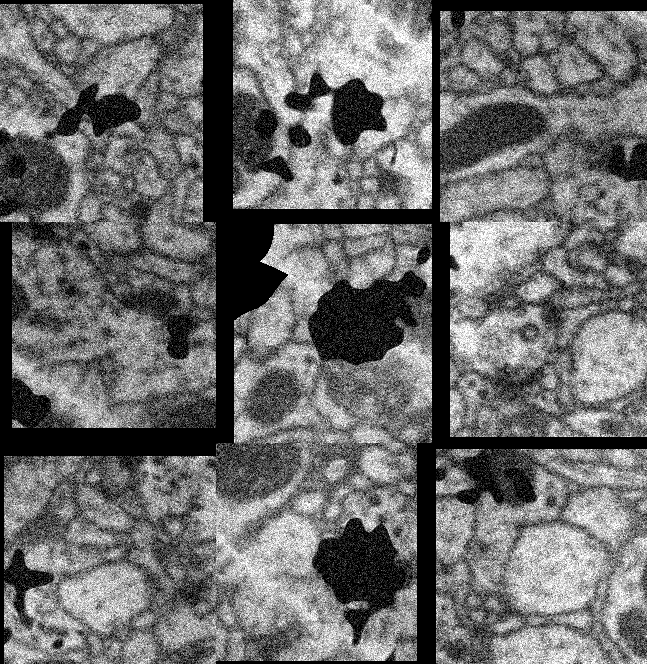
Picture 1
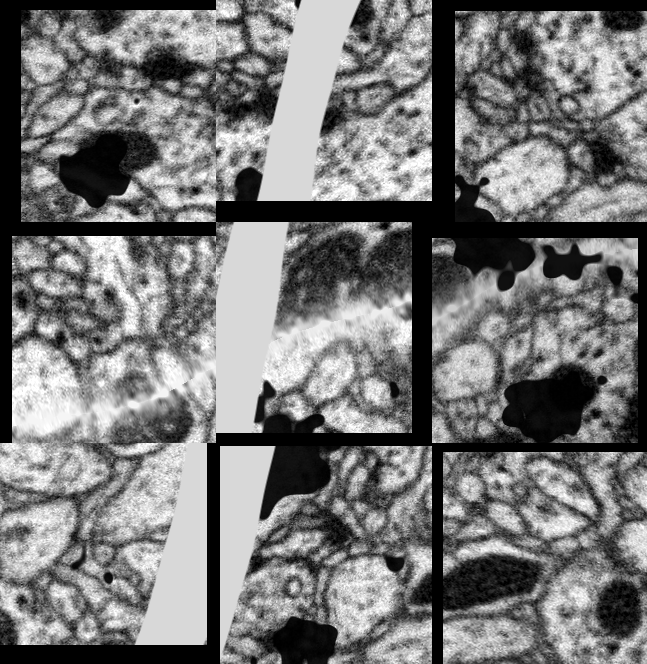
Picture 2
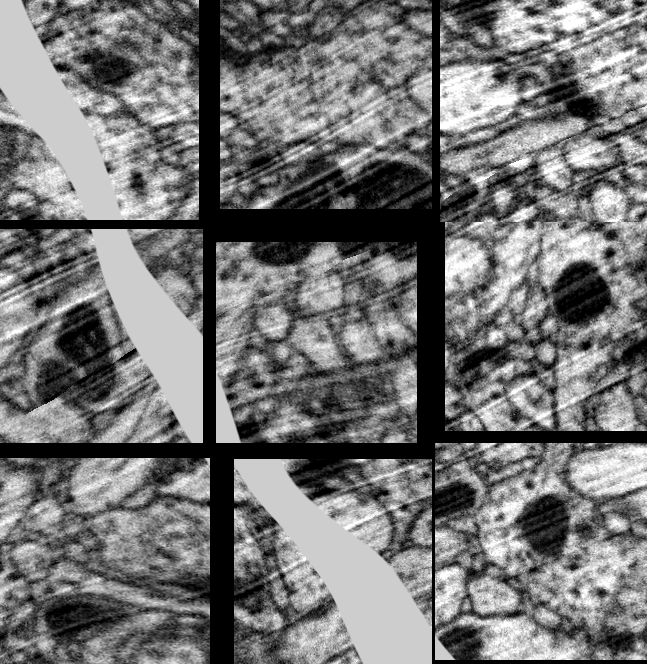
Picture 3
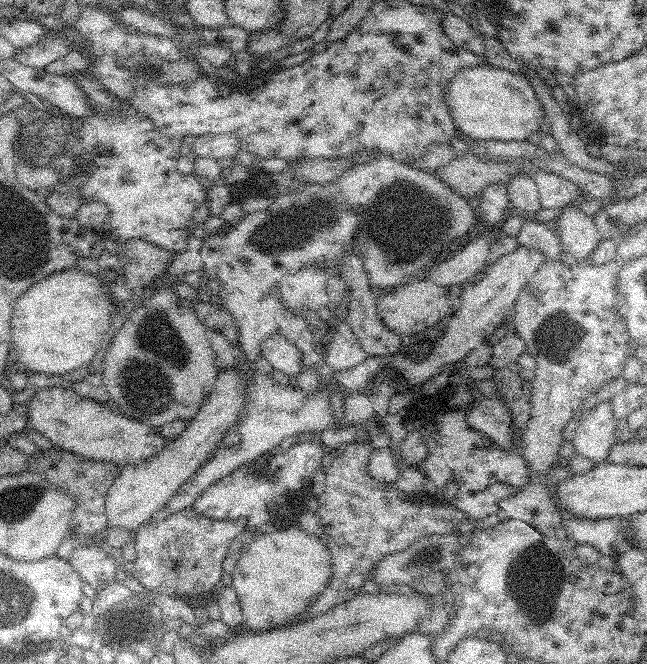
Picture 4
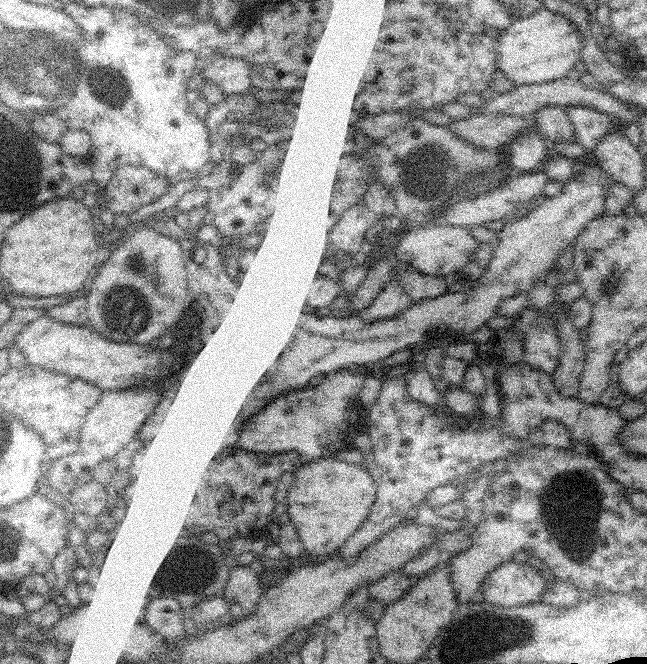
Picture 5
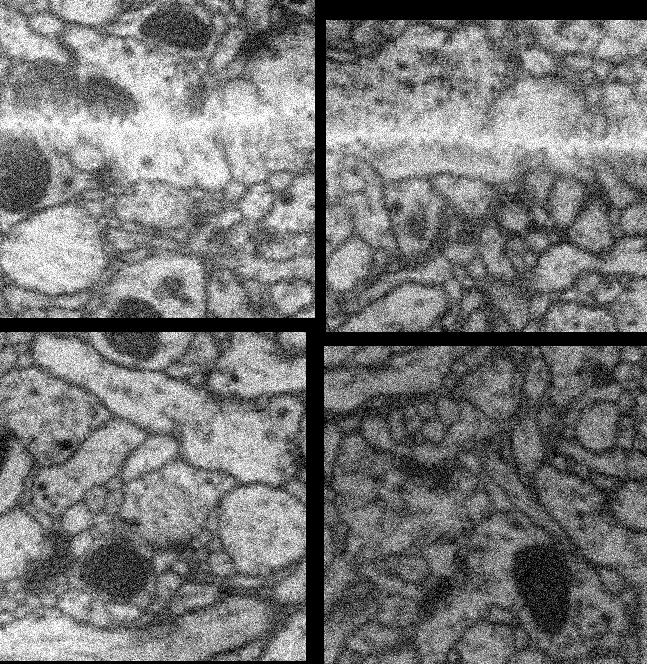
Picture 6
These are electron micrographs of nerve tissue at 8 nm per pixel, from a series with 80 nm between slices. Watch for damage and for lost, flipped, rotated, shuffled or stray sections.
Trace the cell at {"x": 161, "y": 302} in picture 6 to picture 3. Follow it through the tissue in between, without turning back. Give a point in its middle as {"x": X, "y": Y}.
{"x": 77, "y": 369}

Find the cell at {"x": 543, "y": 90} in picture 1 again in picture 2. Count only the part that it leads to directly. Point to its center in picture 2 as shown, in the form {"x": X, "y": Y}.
{"x": 507, "y": 517}

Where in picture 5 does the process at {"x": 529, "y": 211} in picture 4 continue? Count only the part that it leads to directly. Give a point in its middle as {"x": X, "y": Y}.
{"x": 553, "y": 122}

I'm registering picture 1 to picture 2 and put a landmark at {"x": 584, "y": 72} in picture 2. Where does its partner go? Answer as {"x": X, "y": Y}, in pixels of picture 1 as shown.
{"x": 192, "y": 499}

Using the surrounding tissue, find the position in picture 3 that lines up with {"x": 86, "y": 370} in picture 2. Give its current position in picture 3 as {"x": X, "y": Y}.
{"x": 45, "y": 300}

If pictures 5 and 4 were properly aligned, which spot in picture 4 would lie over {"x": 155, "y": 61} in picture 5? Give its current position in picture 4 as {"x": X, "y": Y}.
{"x": 149, "y": 130}

